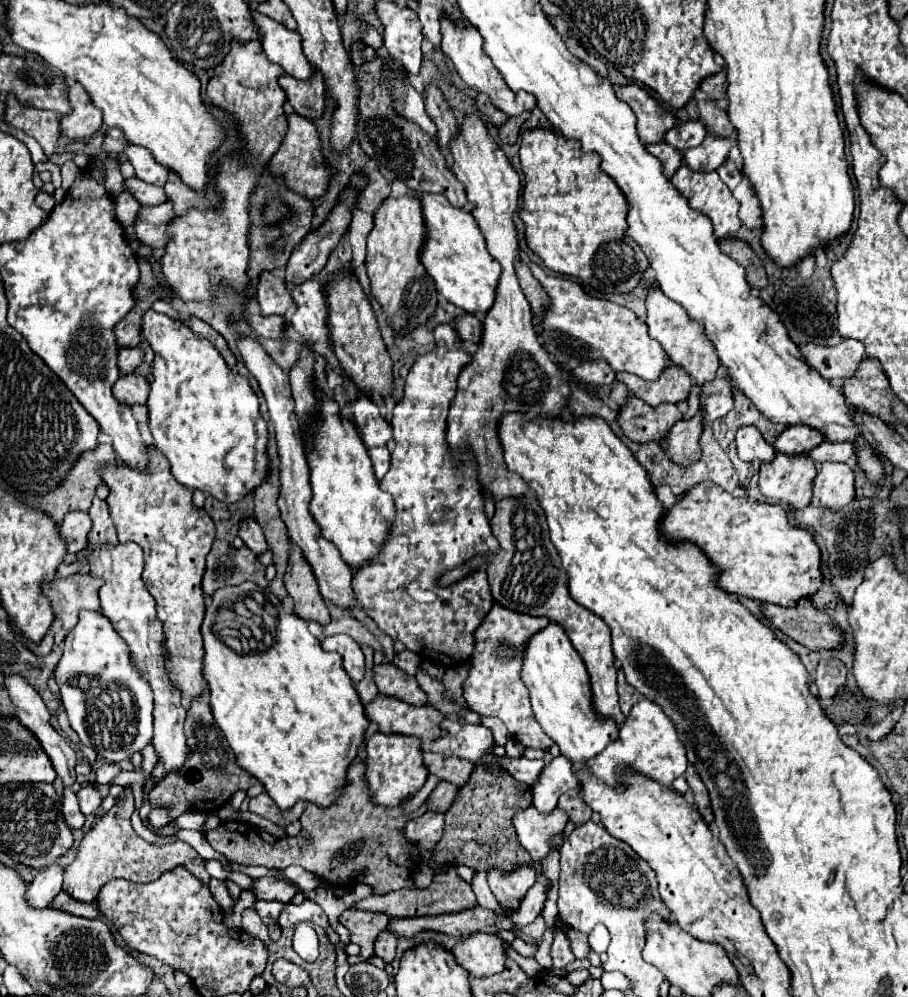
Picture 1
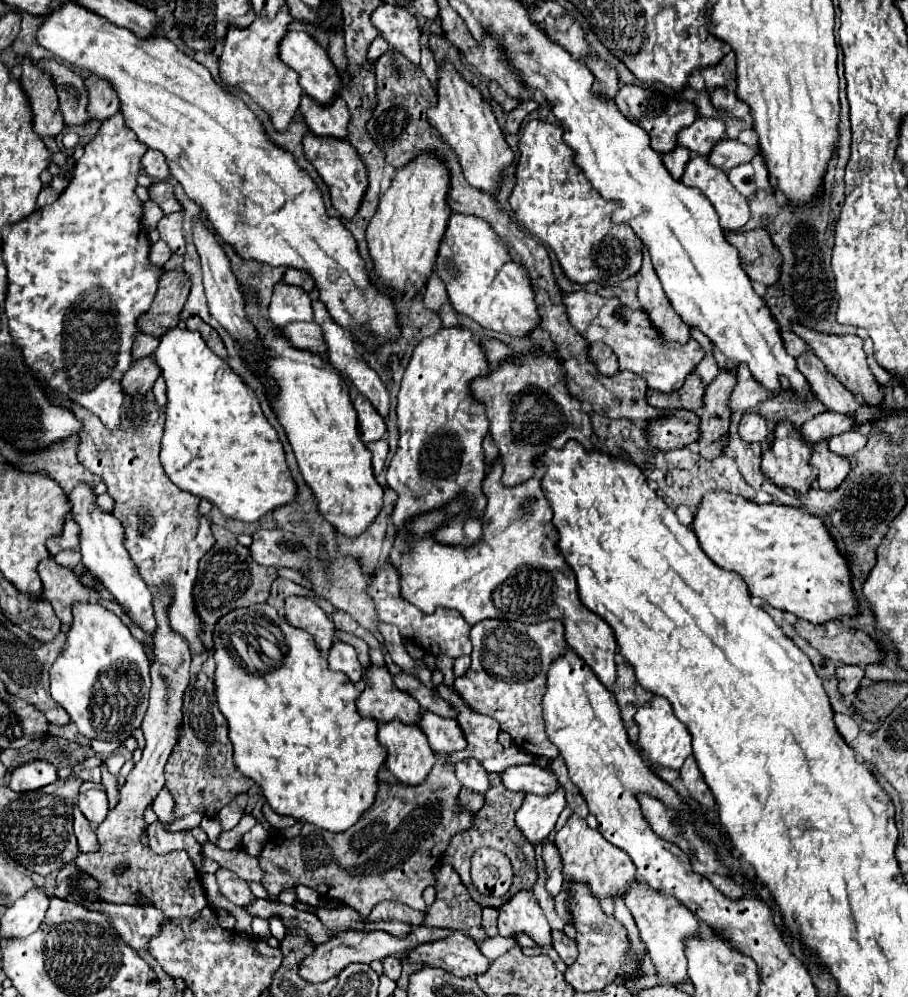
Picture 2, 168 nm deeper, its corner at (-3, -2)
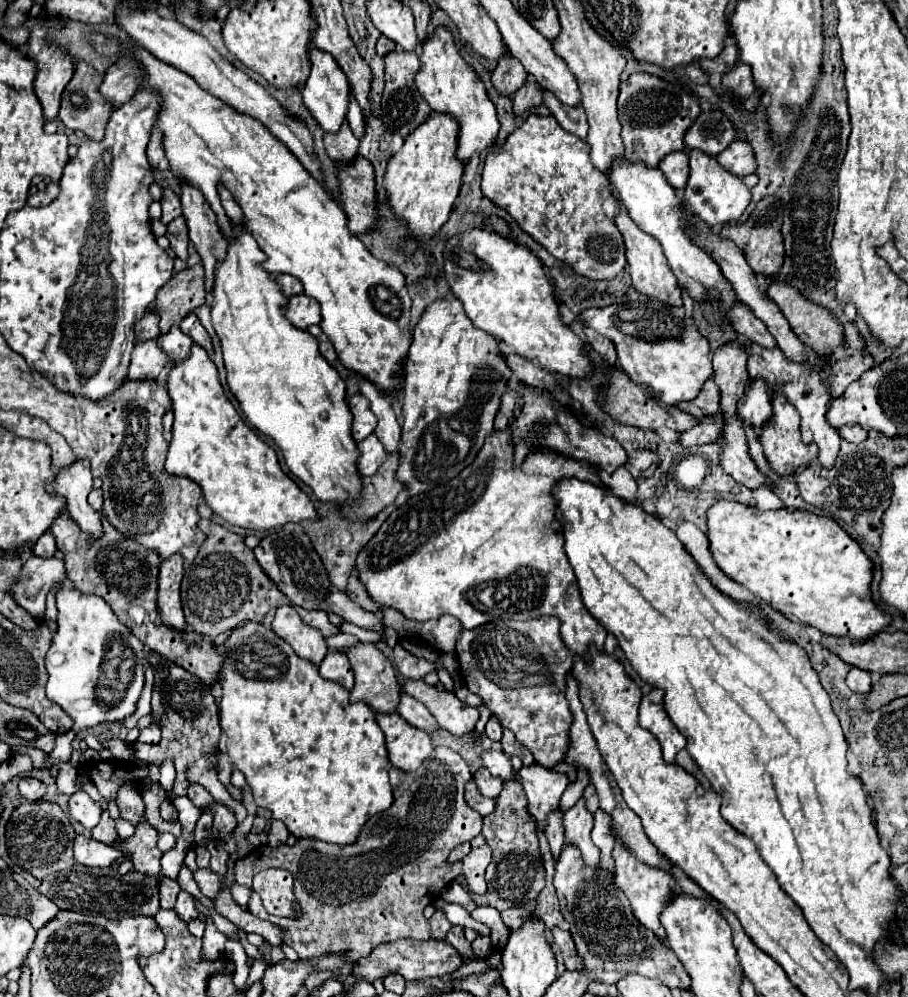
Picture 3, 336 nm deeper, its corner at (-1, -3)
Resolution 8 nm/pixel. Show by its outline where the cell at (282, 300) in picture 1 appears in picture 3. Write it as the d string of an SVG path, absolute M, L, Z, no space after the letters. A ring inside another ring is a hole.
M298 294L292 296L288 300L288 308L286 308L286 318L298 326L300 330L306 330L312 324L320 324L320 308L318 302L310 296Z

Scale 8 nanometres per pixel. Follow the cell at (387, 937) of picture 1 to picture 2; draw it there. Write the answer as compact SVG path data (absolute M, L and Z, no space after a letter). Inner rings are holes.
M390 955L390 957L386 957L382 963L384 963L384 973L386 973L392 981L398 981L400 971L402 971L402 967L400 967L400 959L394 957L394 955Z

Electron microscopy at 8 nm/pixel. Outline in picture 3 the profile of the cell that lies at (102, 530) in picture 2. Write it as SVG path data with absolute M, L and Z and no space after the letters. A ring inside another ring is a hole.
M76 460L68 468L62 468L52 482L54 490L66 500L66 512L80 524L86 534L98 538L102 532L102 514L96 512L86 496L92 490L92 474L88 460Z

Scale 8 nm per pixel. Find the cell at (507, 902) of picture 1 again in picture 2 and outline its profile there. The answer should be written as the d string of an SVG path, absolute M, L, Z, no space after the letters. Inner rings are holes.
M522 889L516 895L512 895L504 905L500 905L500 917L498 917L498 931L500 935L514 935L514 933L528 933L538 945L550 947L550 925L534 899L532 891Z

